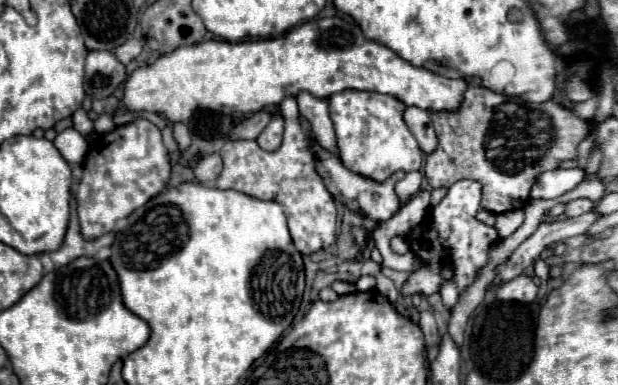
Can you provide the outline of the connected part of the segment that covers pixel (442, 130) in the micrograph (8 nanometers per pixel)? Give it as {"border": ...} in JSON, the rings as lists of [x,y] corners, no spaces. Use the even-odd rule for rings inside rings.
{"border":[[[475,86],[465,90],[457,110],[431,112],[431,122],[439,144],[425,158],[429,184],[437,188],[463,178],[477,180],[482,184],[481,206],[493,214],[523,208],[537,176],[559,168],[563,160],[577,160],[577,146],[589,132],[585,120],[553,100],[537,104]]]}

